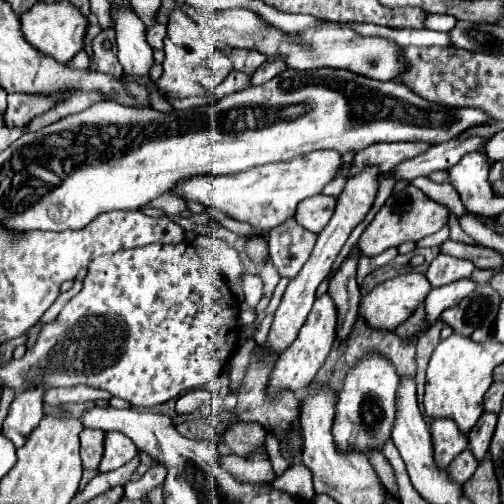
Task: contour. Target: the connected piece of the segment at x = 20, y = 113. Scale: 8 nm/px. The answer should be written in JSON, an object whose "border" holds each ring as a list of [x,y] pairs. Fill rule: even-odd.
{"border":[[[9,94],[7,96],[7,110],[3,114],[3,124],[7,128],[25,126],[31,118],[45,114],[55,104],[53,96],[23,96],[23,94]]]}

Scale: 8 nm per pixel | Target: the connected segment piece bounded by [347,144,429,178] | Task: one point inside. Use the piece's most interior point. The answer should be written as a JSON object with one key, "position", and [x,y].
{"position":[384,156]}

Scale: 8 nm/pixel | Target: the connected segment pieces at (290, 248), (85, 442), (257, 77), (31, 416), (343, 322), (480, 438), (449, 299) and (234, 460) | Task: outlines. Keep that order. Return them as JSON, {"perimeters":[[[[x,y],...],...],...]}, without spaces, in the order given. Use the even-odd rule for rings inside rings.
{"perimeters":[[[[293,218],[287,220],[287,224],[275,228],[275,232],[269,232],[269,254],[279,276],[297,276],[309,260],[315,240],[317,236],[311,236],[311,232],[299,228]]],[[[83,430],[81,432],[81,460],[83,460],[83,468],[93,470],[95,462],[101,460],[101,452],[103,452],[103,430]]],[[[265,60],[263,66],[251,74],[251,82],[249,86],[259,86],[259,84],[265,84],[267,80],[275,78],[279,72],[283,72],[283,62],[281,60]]],[[[35,388],[35,392],[23,392],[23,396],[15,396],[9,416],[3,424],[3,436],[9,438],[15,448],[27,442],[29,434],[43,418],[43,392],[43,388]]],[[[349,254],[337,274],[329,282],[329,294],[337,308],[337,340],[345,342],[357,320],[357,304],[359,304],[359,284],[357,284],[357,260],[359,256]]],[[[485,412],[477,420],[477,424],[471,428],[471,432],[469,432],[469,448],[471,448],[471,452],[475,454],[477,460],[481,460],[485,456],[485,452],[489,450],[495,426],[497,426],[497,414]]],[[[457,280],[455,284],[443,286],[443,288],[433,288],[427,298],[425,298],[425,328],[421,332],[427,332],[435,320],[439,320],[441,312],[459,304],[459,300],[463,300],[471,290],[475,290],[475,282],[473,280]]],[[[265,450],[255,452],[251,458],[241,458],[241,456],[223,456],[221,464],[231,470],[239,480],[251,480],[251,482],[273,482],[275,472],[271,468],[269,456]]]]}

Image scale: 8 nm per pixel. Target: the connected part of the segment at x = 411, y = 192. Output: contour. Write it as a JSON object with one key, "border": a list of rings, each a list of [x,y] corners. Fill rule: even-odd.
{"border":[[[409,184],[403,192],[387,198],[383,208],[375,214],[373,222],[361,234],[357,246],[363,256],[377,256],[387,248],[397,248],[403,242],[417,242],[429,234],[435,234],[447,224],[447,218],[449,218],[449,210],[445,206],[429,200],[419,188]]]}

